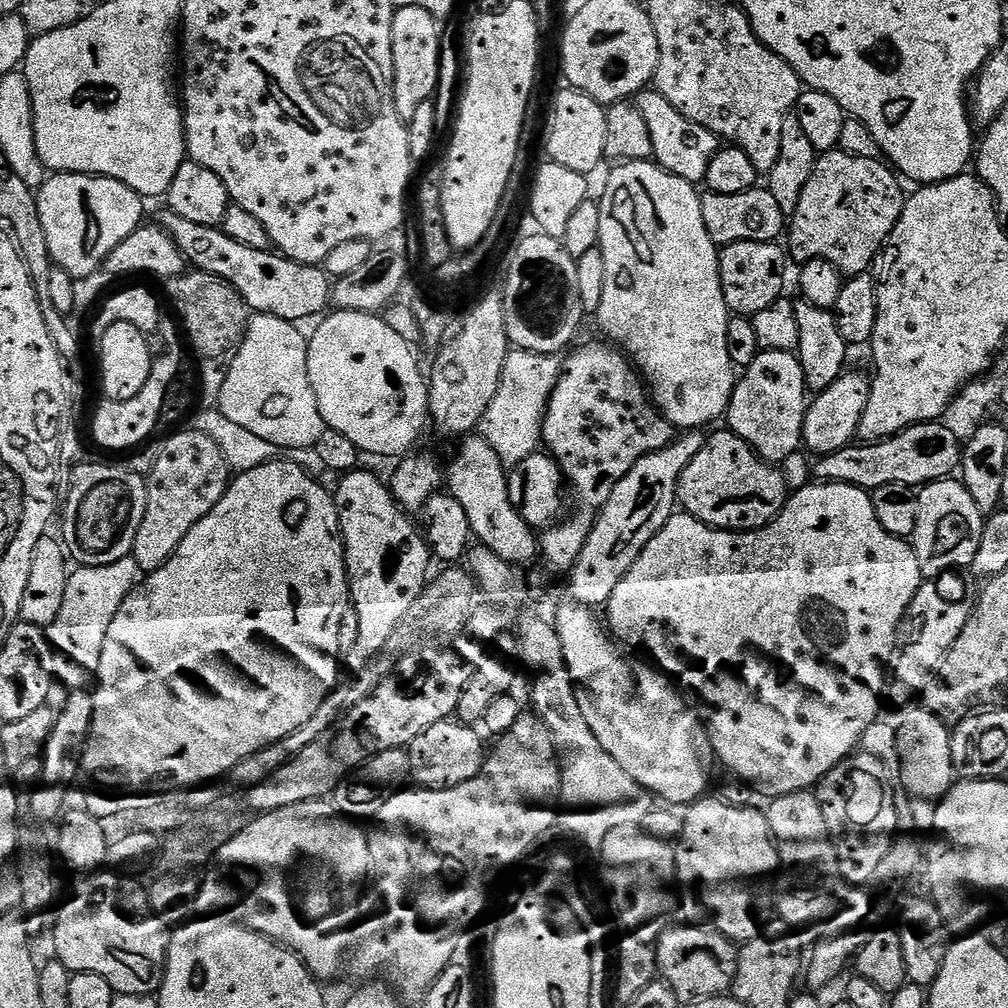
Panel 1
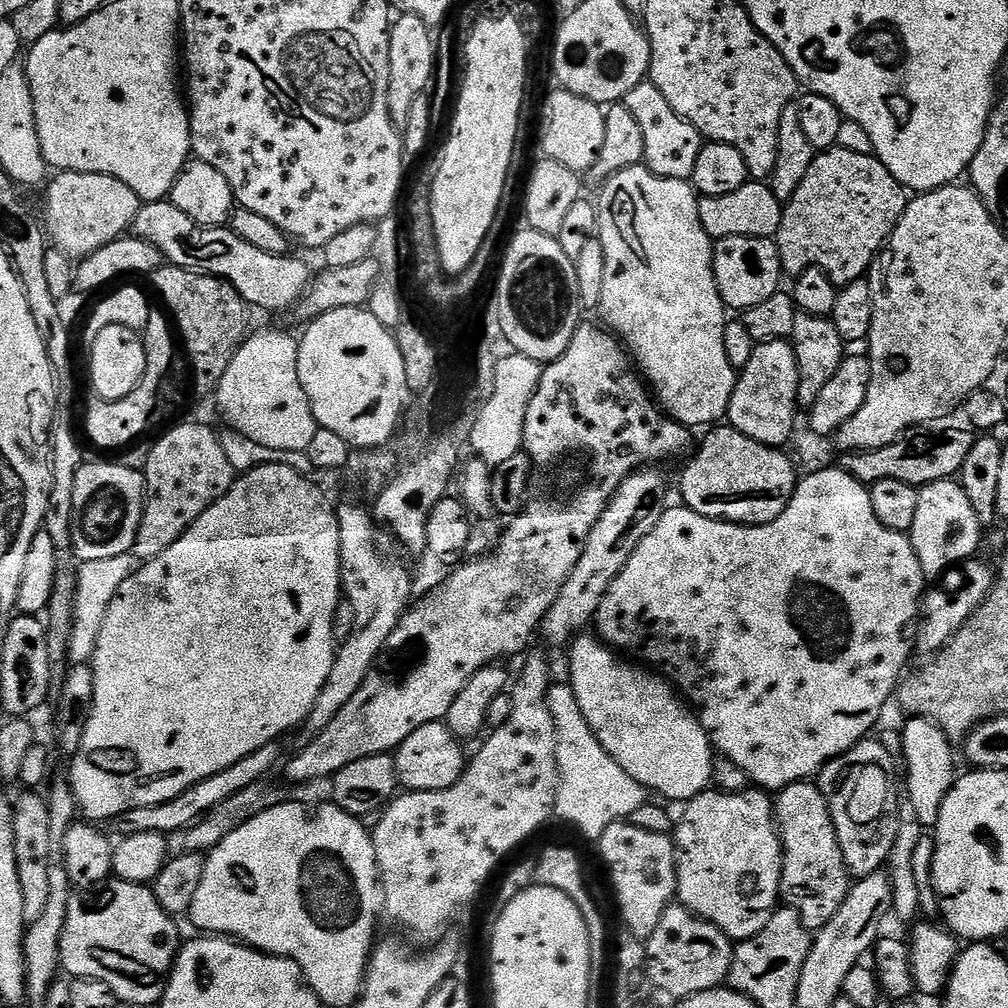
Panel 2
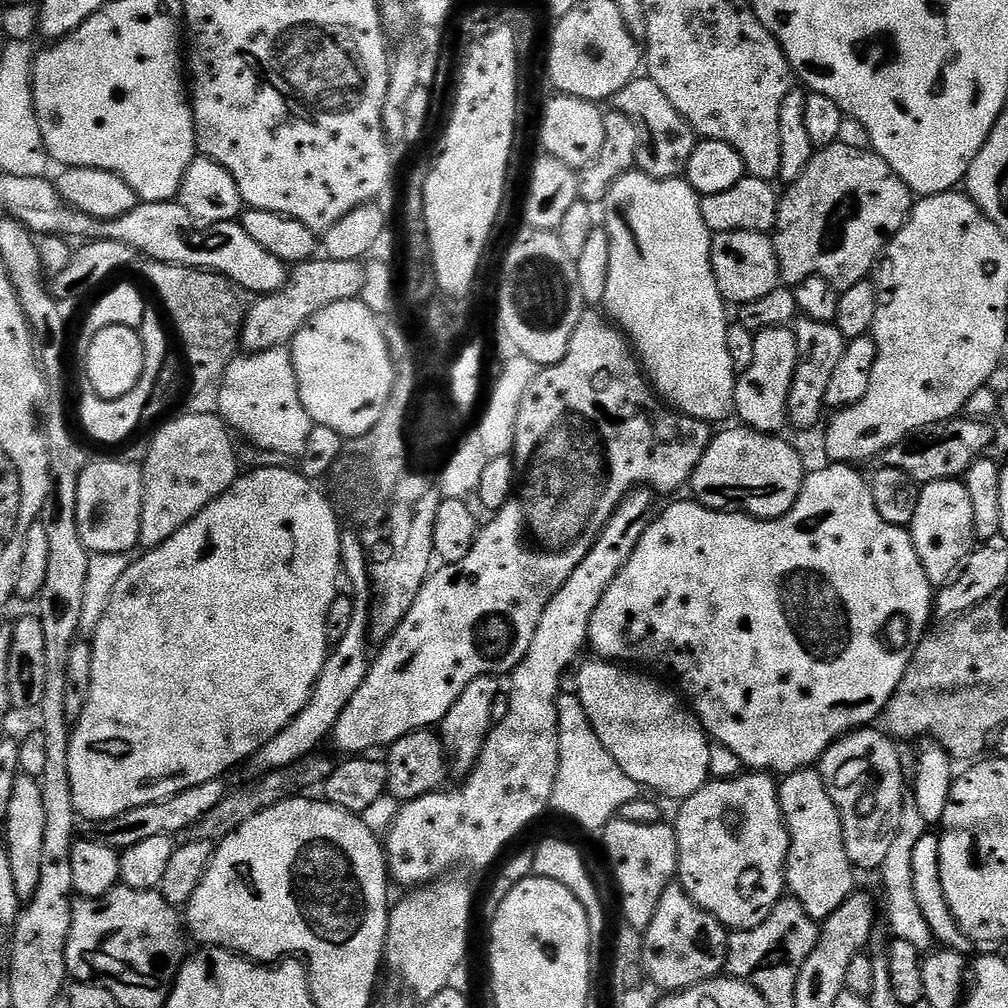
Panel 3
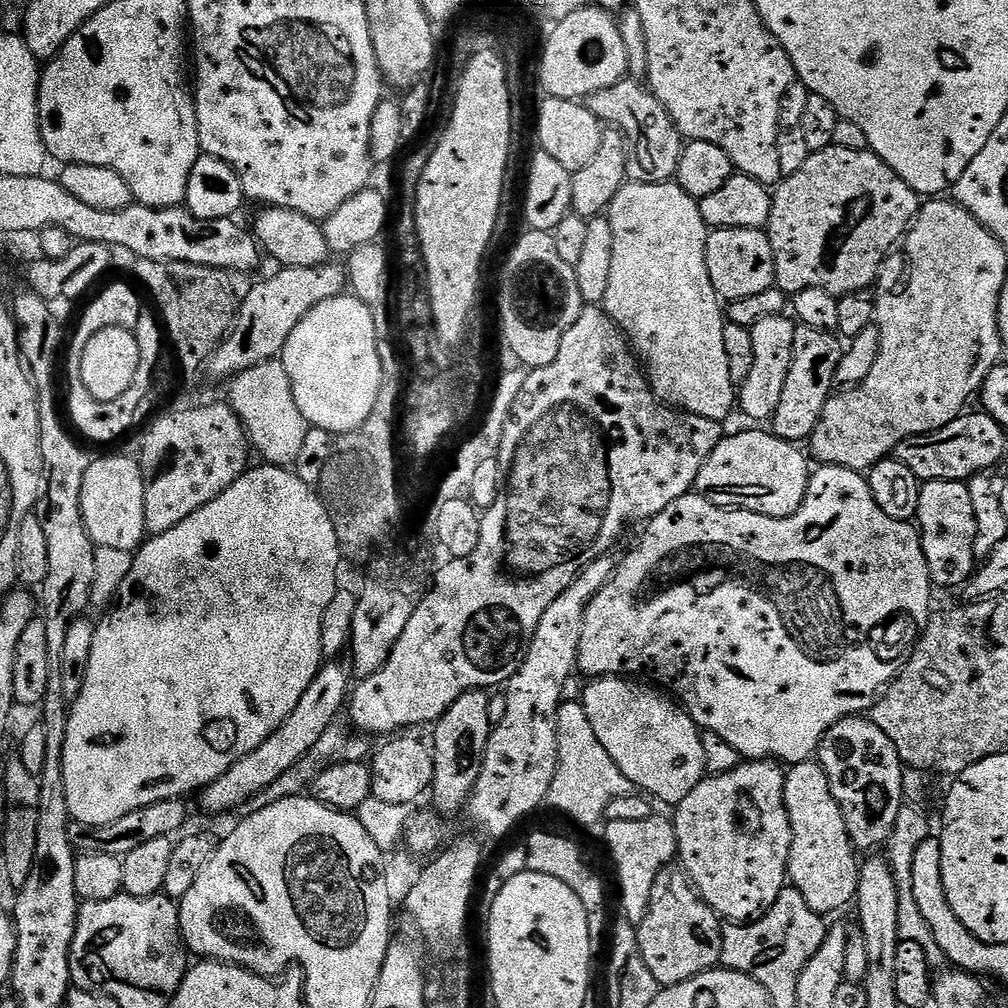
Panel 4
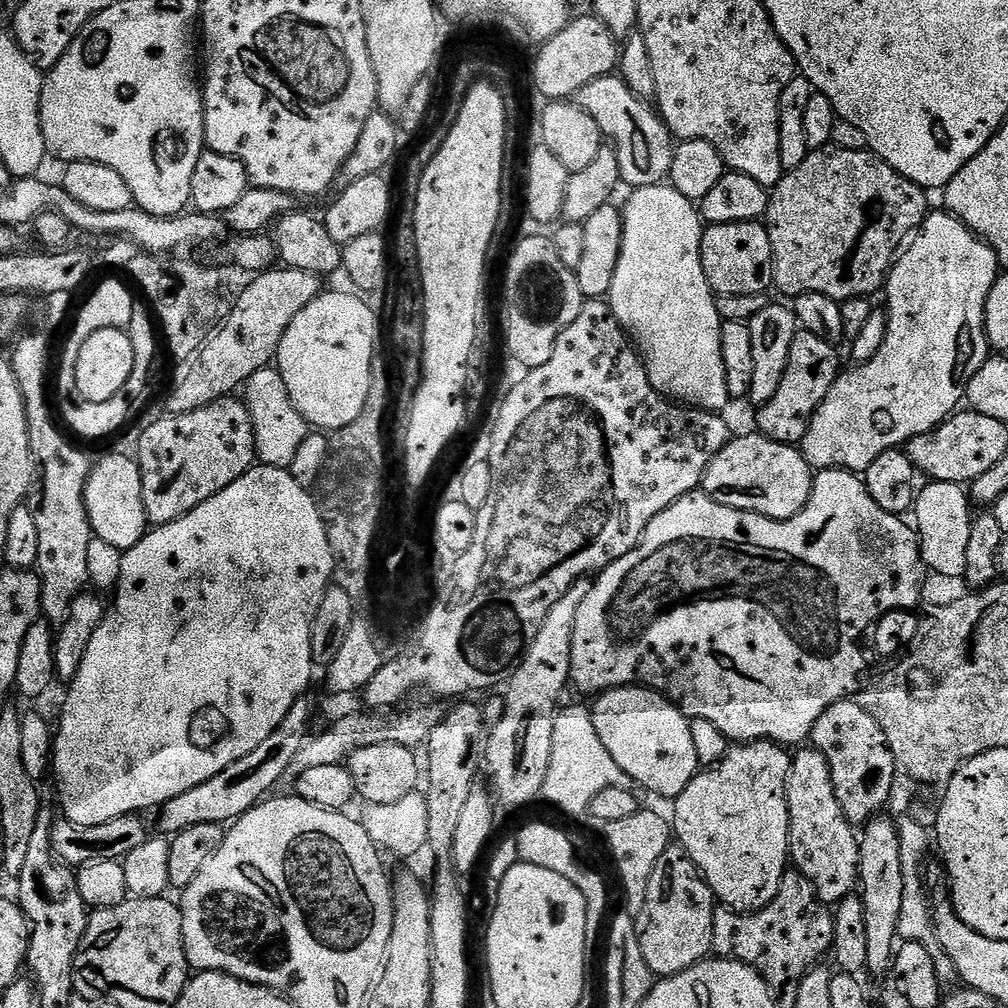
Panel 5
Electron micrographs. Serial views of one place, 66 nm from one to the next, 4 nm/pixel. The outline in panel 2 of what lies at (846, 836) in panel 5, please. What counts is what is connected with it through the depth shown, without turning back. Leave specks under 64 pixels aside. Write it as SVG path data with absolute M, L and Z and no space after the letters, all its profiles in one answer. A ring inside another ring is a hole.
M801 782L781 788L774 800L774 819L778 825L780 842L784 849L784 869L780 879L780 894L783 903L793 908L809 930L819 930L838 914L838 906L846 898L850 887L850 873L844 865L844 855L838 846L832 815L826 798L812 782Z

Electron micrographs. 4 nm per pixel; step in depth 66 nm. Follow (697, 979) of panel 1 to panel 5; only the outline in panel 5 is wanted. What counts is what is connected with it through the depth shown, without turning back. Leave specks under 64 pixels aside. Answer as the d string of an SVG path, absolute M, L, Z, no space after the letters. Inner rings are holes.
M679 842L668 845L666 854L658 858L654 865L654 874L650 874L650 882L646 886L646 902L640 912L635 913L637 946L642 958L646 958L646 966L657 976L673 976L682 970L690 970L690 966L700 964L713 955L714 914L718 901L713 896L710 886L704 881L704 874L690 858L690 854Z

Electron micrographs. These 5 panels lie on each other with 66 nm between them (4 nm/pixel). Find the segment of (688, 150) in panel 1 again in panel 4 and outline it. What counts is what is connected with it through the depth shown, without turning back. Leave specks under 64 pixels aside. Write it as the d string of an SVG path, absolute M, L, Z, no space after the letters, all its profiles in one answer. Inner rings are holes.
M625 78L586 97L588 109L605 125L620 129L628 143L628 180L638 184L666 184L675 177L686 143L666 106L639 80Z

